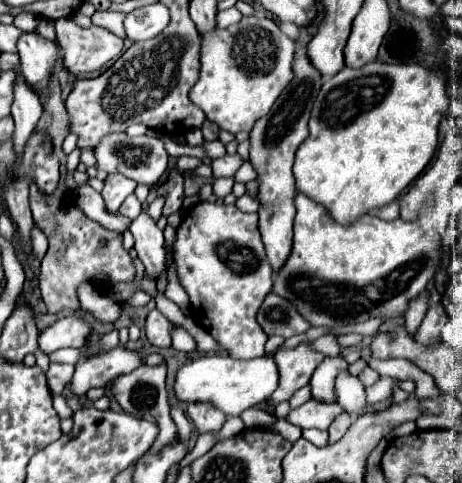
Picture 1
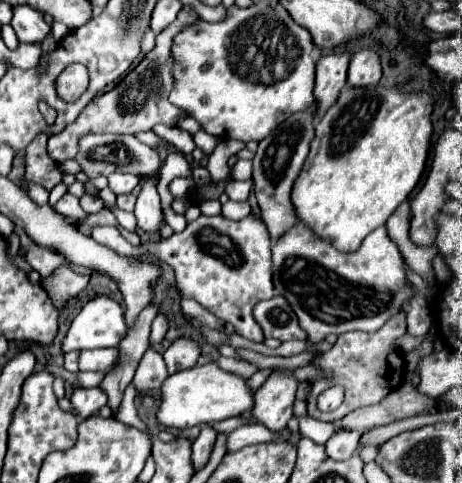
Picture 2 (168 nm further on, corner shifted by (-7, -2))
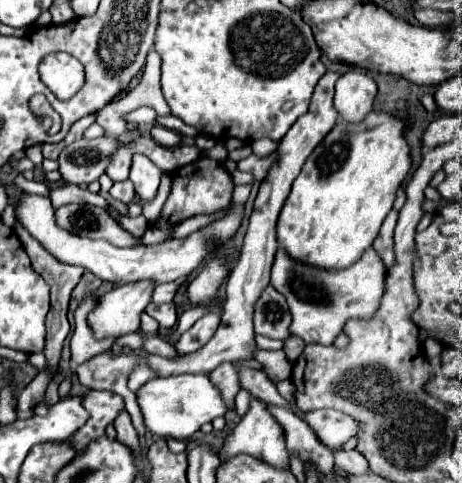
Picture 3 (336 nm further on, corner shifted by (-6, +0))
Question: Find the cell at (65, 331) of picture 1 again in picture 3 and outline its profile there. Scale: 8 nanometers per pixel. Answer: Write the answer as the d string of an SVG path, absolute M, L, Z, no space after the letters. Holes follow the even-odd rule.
M136 282L118 286L112 292L100 296L88 316L94 336L100 340L136 332L140 328L140 314L148 306L152 290L152 282Z

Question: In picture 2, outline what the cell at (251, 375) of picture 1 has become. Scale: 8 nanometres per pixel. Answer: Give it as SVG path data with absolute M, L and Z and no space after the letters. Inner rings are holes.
M211 362L205 366L179 370L163 382L157 404L157 422L165 428L177 428L177 430L205 426L251 410L251 402L253 402L253 392L247 388L247 382L237 374L219 370L219 366Z

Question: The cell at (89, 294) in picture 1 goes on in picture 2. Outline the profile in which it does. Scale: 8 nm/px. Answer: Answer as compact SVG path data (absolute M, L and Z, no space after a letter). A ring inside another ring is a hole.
M59 266L47 278L41 278L41 286L49 294L57 310L63 310L71 298L75 298L81 290L85 290L87 282L89 276L77 274L69 266Z

